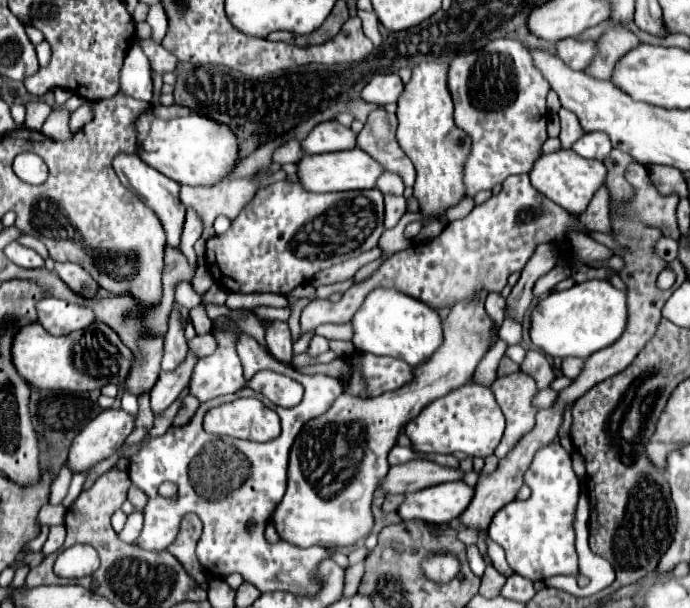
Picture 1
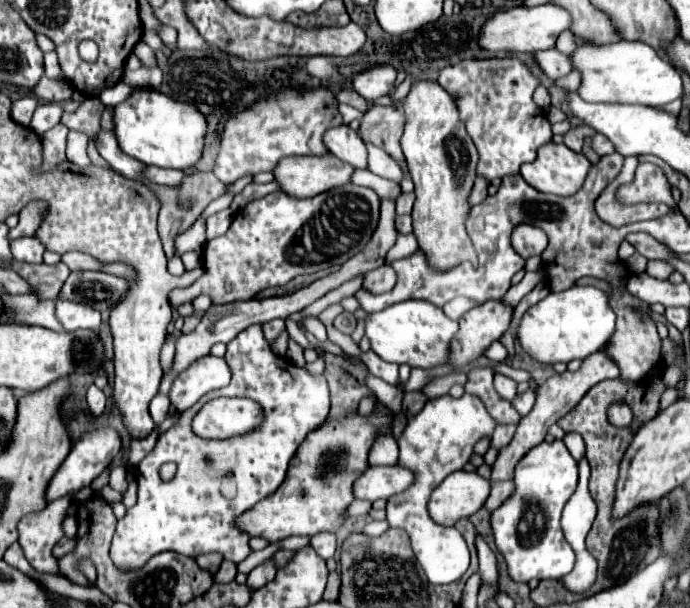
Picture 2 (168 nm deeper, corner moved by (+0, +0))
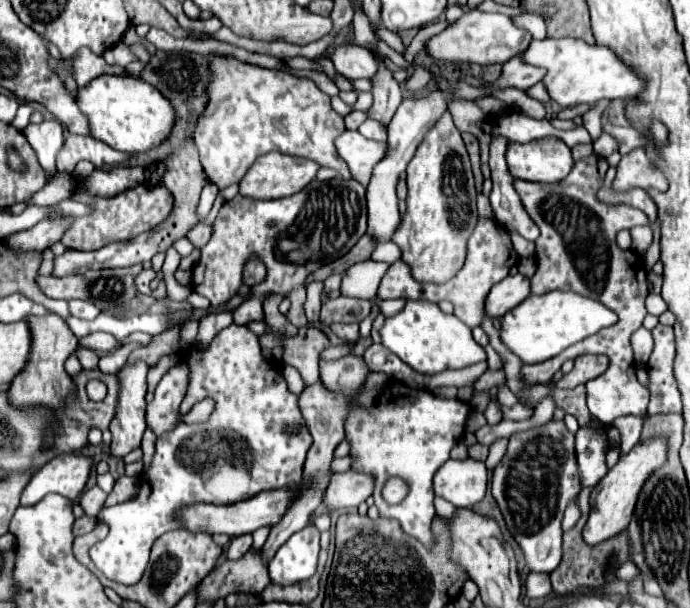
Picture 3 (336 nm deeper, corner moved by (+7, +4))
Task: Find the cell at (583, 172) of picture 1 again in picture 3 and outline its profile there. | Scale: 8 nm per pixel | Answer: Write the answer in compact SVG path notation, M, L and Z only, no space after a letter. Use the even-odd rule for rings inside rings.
M545 137L519 147L507 147L507 165L517 179L559 183L571 173L575 161L571 149L561 139Z

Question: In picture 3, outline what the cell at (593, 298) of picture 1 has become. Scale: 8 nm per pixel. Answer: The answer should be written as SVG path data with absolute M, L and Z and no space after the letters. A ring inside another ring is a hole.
M557 289L543 295L529 295L521 305L511 309L501 321L501 341L523 363L541 363L615 323L617 315L599 301L583 297L575 291Z

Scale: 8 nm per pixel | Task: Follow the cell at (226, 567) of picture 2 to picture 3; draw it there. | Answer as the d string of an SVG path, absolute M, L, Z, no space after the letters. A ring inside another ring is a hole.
M241 535L241 537L231 539L227 553L231 559L241 559L249 547L251 547L251 535Z

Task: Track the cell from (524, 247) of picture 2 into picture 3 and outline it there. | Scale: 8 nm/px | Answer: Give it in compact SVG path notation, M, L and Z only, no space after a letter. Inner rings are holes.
M495 139L495 143L491 145L491 159L489 159L491 179L493 179L493 191L489 195L491 207L497 221L505 225L509 233L519 233L527 241L535 241L539 237L539 227L527 215L519 195L513 189L513 177L507 171L505 151L507 145L503 143L503 139Z

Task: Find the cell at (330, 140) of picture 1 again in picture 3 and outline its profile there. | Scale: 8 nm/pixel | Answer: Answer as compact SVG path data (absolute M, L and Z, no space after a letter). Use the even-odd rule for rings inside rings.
M345 131L335 139L339 157L349 165L351 177L367 187L371 171L387 151L387 143L375 143L359 135L359 131Z

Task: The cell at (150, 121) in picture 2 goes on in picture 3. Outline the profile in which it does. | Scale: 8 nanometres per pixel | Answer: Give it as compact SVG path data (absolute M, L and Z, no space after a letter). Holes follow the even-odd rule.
M101 75L77 91L79 109L91 119L91 133L97 141L123 153L143 153L167 141L175 129L175 107L155 87L131 75Z

